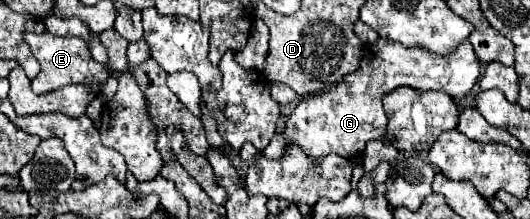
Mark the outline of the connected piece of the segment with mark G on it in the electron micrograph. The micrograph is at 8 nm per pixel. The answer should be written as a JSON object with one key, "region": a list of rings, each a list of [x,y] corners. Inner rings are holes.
{"region":[[[379,38],[373,44],[365,44],[361,66],[355,72],[347,74],[325,94],[305,96],[287,120],[285,130],[273,136],[263,154],[271,160],[281,158],[285,152],[285,140],[291,138],[313,160],[321,160],[331,152],[343,158],[353,158],[365,150],[367,140],[385,134],[388,120],[382,105],[383,94],[389,94],[399,86],[411,86],[419,90],[441,90],[457,100],[471,92],[479,80],[479,70],[481,66],[469,40],[461,42],[451,54],[439,56],[425,48],[407,48],[401,42]]]}

